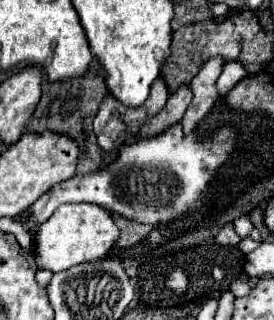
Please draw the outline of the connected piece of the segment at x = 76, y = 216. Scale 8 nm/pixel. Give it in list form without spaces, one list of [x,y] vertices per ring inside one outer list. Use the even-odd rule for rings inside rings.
[[[91,203],[61,205],[49,217],[49,221],[45,221],[35,233],[35,261],[39,267],[49,269],[53,273],[65,271],[73,265],[105,257],[117,239],[119,239],[119,227],[115,225],[107,209]]]

